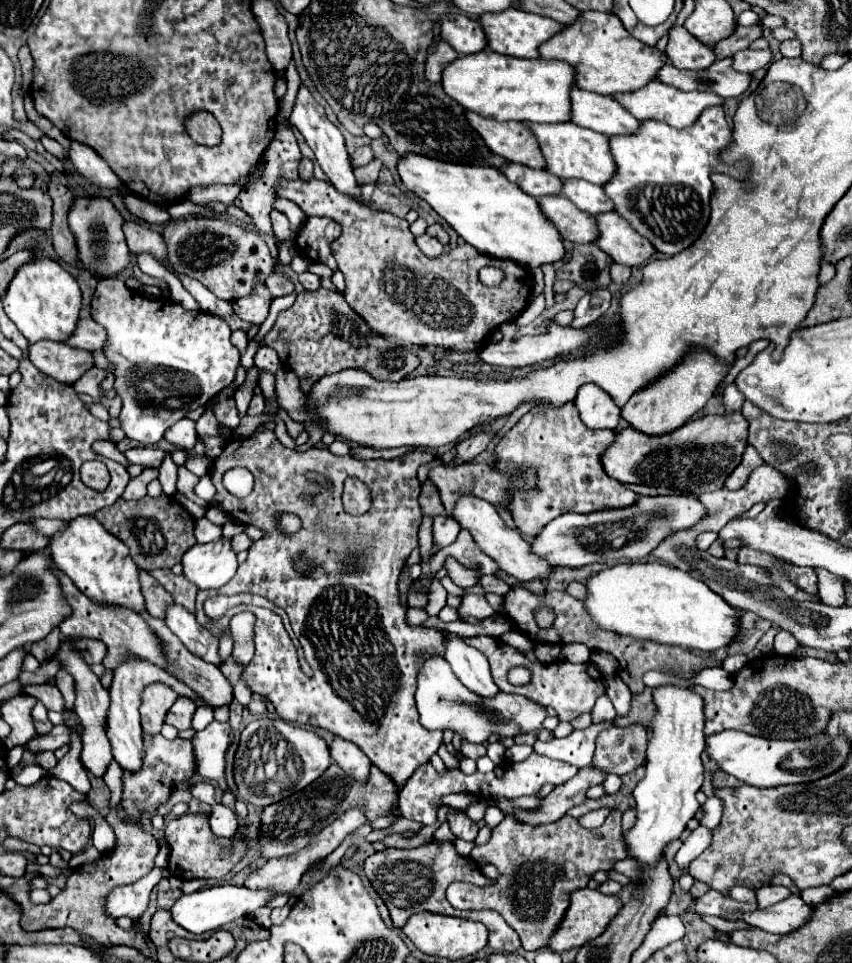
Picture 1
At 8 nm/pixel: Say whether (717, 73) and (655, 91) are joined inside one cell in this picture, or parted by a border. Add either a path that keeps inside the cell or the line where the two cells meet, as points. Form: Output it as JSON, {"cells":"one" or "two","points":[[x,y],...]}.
{"cells":"two","points":[[657,79],[664,84],[675,86],[683,91],[699,90],[714,92],[714,94],[725,99]]}

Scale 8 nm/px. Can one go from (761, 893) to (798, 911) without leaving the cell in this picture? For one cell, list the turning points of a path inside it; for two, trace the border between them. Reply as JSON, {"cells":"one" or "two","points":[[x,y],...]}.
{"cells":"two","points":[[757,908],[769,908],[770,906],[773,906],[774,904],[777,904],[778,902],[785,900],[791,893]]}

